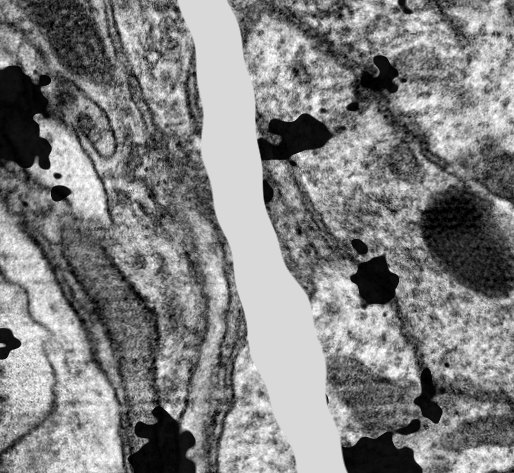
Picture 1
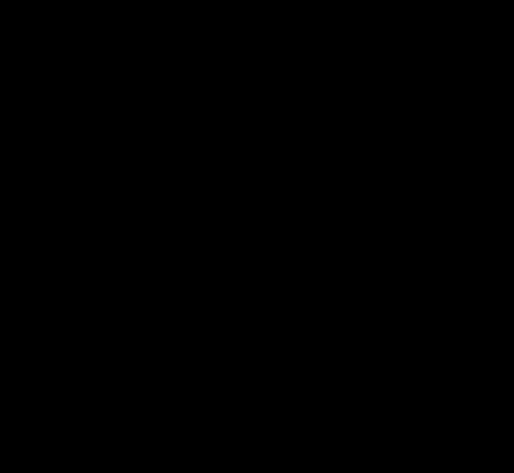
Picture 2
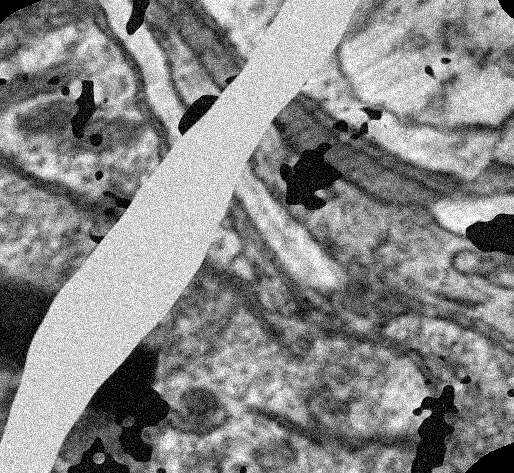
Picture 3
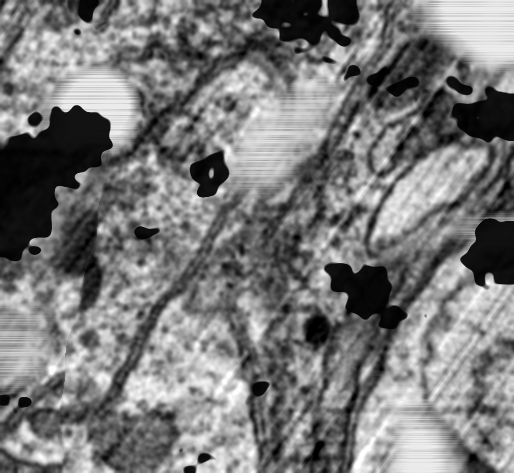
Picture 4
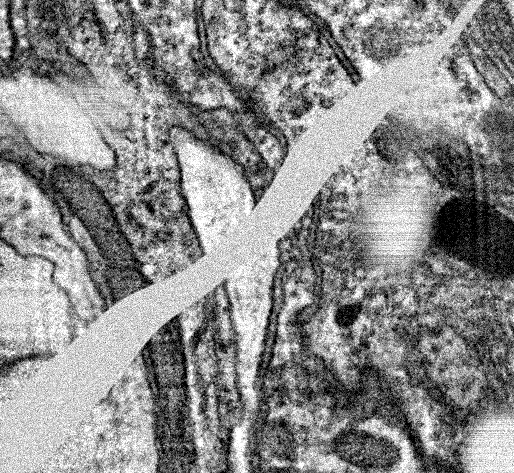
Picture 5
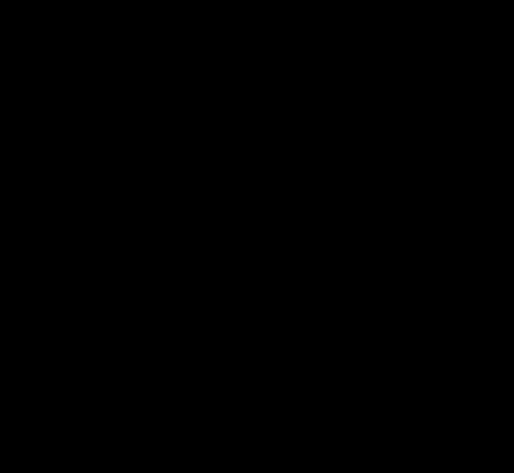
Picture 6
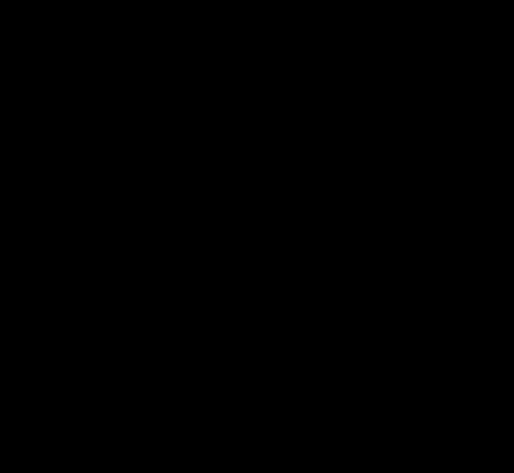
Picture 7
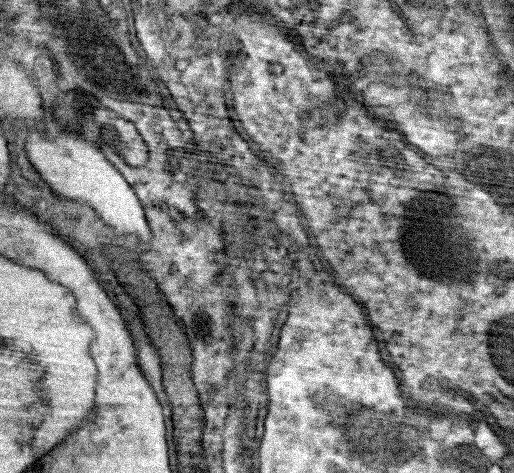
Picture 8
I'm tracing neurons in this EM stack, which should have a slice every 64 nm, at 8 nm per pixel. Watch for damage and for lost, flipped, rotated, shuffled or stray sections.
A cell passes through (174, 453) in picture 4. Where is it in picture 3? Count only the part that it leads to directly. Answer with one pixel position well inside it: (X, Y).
(64, 106)

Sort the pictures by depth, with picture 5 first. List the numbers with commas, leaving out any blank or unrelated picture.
5, 3, 1, 8, 4

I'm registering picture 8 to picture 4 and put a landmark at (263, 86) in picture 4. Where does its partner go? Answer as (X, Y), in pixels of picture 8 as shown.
(255, 82)

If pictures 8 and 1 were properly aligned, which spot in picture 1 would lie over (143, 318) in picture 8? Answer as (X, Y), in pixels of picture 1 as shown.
(103, 315)

